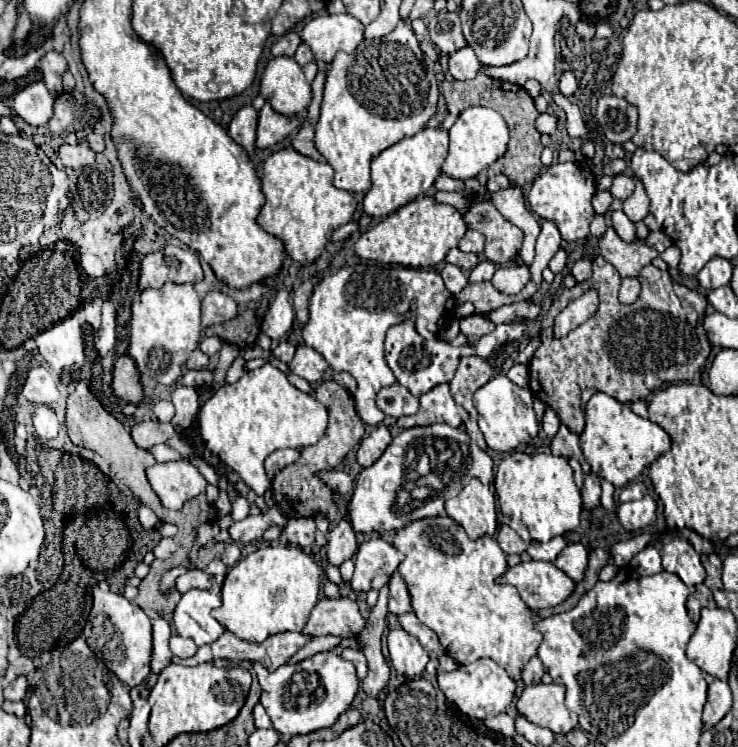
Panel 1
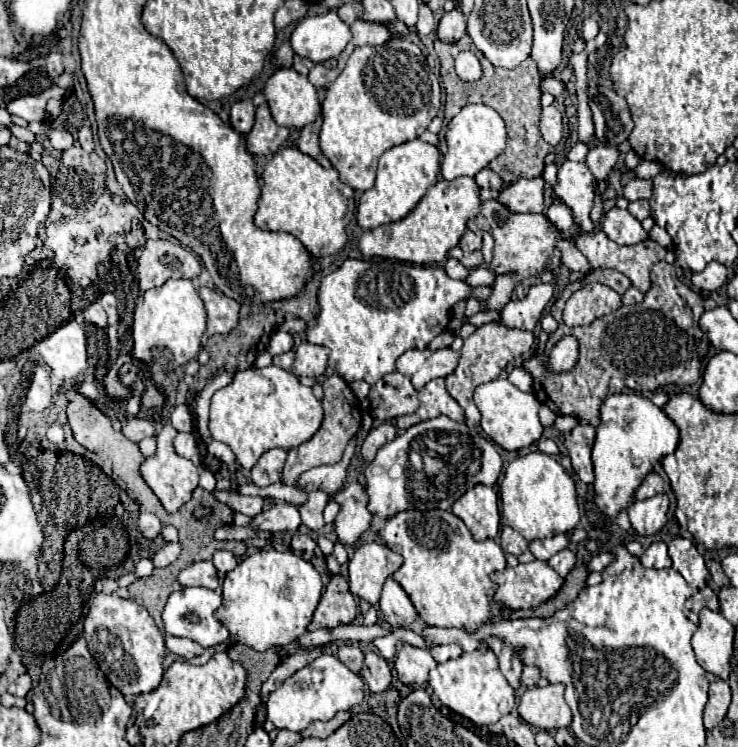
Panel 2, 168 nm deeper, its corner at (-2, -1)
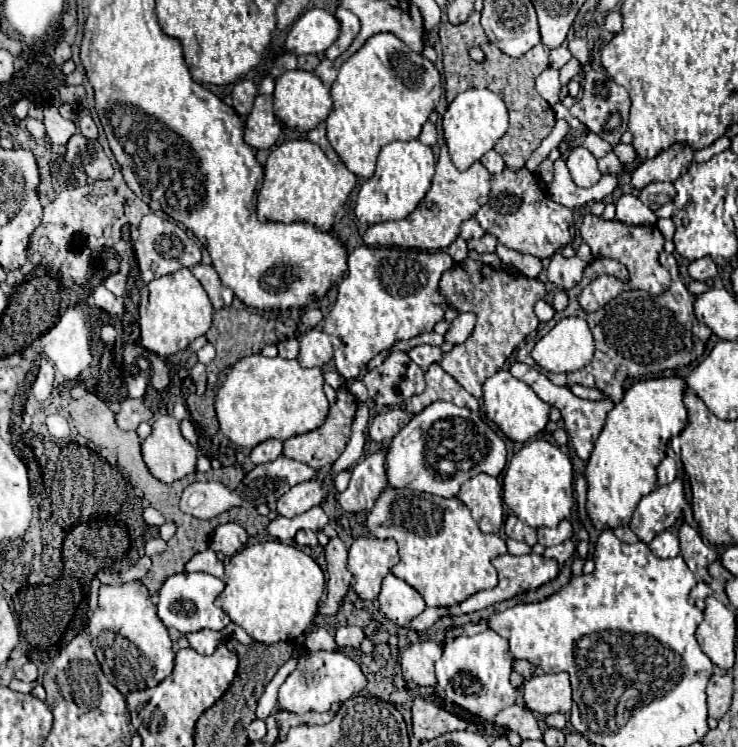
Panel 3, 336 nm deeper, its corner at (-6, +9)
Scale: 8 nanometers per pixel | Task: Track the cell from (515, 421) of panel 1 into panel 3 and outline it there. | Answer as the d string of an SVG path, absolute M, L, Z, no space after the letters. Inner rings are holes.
M499 370L483 384L483 404L485 414L489 420L493 420L501 432L511 438L513 442L527 442L535 438L545 424L549 422L549 404L545 404L531 386L523 384L521 380L513 378L509 370Z

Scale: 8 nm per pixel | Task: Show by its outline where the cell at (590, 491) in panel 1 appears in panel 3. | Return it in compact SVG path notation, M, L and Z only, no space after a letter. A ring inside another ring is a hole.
M515 362L515 364L511 366L511 374L513 374L517 380L529 384L529 386L535 390L535 394L537 394L541 400L545 400L549 406L555 406L555 408L561 410L561 416L563 416L563 422L565 422L565 432L567 432L567 436L569 436L569 440L571 440L571 444L573 444L573 448L575 448L575 454L577 454L583 462L587 462L589 456L591 456L593 444L595 444L595 440L597 440L597 436L599 436L599 432L601 432L601 428L603 428L603 424L605 424L605 416L607 416L607 412L613 408L613 404L611 404L609 400L601 400L601 402L581 400L581 398L577 398L569 388L559 388L559 386L555 386L551 380L547 380L547 376L543 376L543 374L537 372L535 368L531 368L531 366L527 366L527 364L521 364L521 362Z

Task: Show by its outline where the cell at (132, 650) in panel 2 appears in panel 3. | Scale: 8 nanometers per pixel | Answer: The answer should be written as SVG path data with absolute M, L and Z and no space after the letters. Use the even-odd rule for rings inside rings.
M139 582L99 588L99 606L89 618L89 634L105 676L123 694L153 688L173 670L175 652L171 650L171 638L157 616L149 592Z

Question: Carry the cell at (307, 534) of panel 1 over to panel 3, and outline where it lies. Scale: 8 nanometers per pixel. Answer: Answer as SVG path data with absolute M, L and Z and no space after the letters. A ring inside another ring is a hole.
M299 530L295 536L295 542L299 546L311 546L313 548L313 546L317 546L317 536L311 530Z

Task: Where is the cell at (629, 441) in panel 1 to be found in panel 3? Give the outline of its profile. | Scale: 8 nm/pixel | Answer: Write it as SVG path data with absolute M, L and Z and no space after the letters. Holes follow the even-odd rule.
M677 376L643 380L633 384L623 400L607 414L585 470L587 514L597 530L627 526L639 500L655 490L655 468L665 458L669 440L687 424L683 394L685 384Z

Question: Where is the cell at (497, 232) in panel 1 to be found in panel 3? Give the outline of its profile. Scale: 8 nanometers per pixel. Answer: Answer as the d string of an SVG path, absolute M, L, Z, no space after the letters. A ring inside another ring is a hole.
M505 168L501 174L491 178L491 194L487 204L479 208L475 214L477 222L487 234L493 234L499 244L505 248L517 250L521 254L531 254L539 260L551 258L557 250L571 242L569 226L571 226L571 210L555 204L539 186L537 178L529 170L509 170Z

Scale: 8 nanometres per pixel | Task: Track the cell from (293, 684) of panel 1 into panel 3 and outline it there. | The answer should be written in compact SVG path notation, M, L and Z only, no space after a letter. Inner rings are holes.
M305 652L299 658L297 668L287 676L287 680L279 688L277 704L281 710L293 714L305 714L309 710L327 712L335 702L347 702L355 694L359 694L367 686L367 678L361 672L359 664L345 654L339 652Z

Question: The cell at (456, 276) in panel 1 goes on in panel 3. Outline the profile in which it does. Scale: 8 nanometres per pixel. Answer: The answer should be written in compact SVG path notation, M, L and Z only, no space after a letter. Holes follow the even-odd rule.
M457 238L449 248L447 248L447 254L459 264L459 262L463 262L467 256L469 256L469 250L467 250L467 246L465 246L465 240L463 238Z

